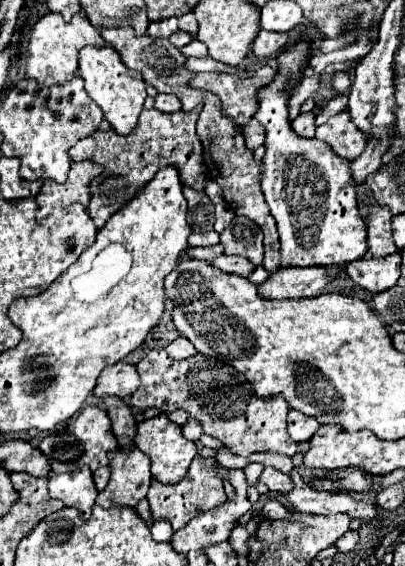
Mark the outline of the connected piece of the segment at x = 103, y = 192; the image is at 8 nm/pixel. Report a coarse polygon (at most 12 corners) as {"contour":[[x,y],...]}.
{"contour":[[143,109],[129,135],[97,129],[69,155],[103,173],[89,185],[89,215],[107,221],[167,165],[209,171],[195,133],[201,113]]}

